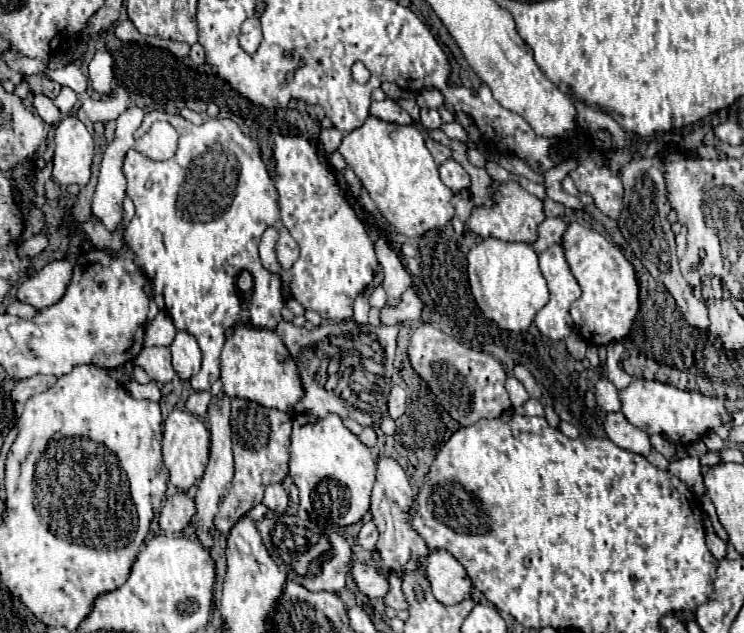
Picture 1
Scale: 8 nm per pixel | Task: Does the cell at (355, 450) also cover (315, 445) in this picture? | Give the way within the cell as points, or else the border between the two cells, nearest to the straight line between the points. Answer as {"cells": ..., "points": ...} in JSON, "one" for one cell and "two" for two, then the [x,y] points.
{"cells":"one","points":[[336,449]]}

